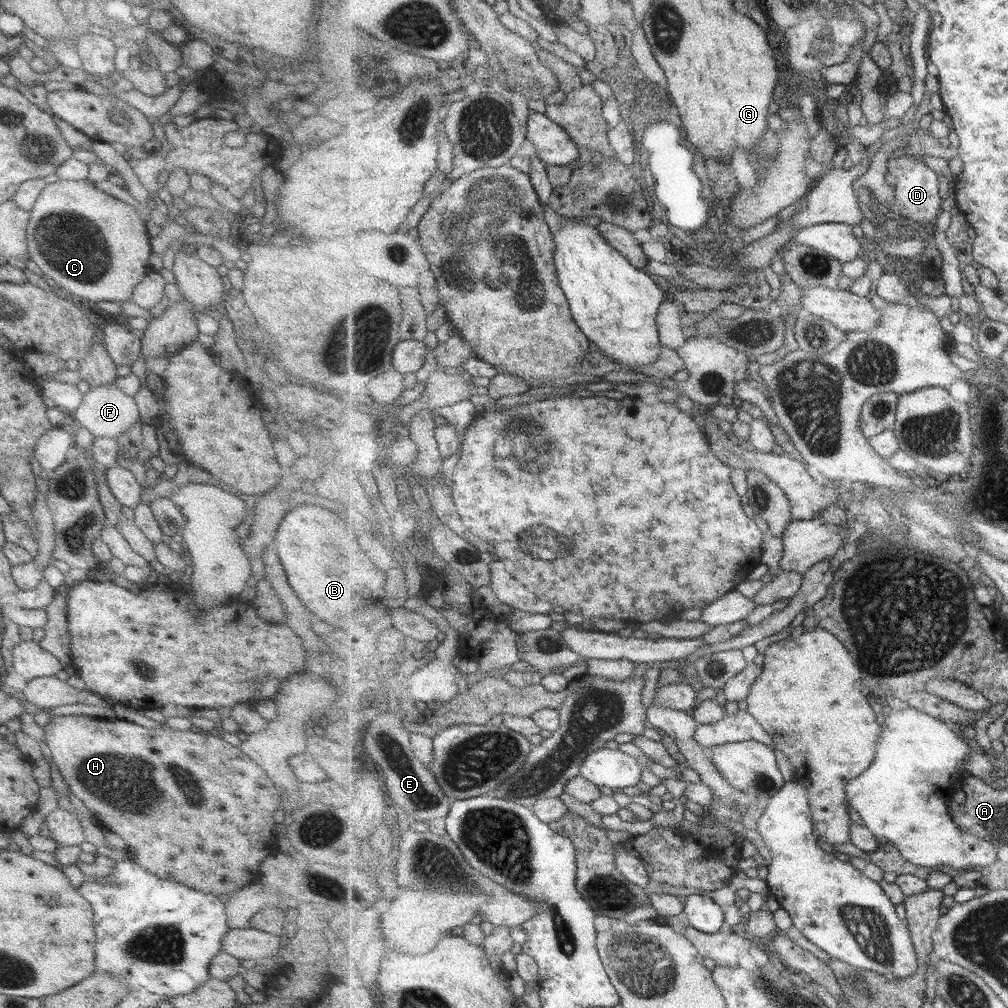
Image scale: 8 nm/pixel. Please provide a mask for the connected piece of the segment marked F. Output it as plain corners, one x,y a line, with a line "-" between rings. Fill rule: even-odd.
99,385
82,395
82,402
69,414
71,425
89,429
94,437
115,438
139,418
135,399
115,387

